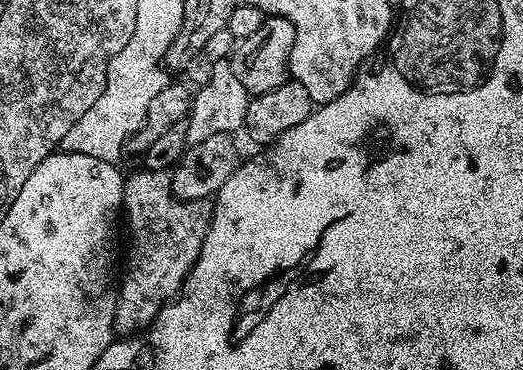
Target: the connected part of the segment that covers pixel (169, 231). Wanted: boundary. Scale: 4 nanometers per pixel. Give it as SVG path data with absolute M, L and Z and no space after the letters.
M142 167L139 168L139 173L134 173L125 178L126 186L124 187L124 195L122 196L122 209L124 217L126 213L126 221L130 224L130 254L126 257L126 270L122 273L122 286L119 284L116 289L118 302L116 303L116 315L114 316L114 332L118 335L138 335L147 327L153 325L156 315L162 308L174 300L179 293L182 292L182 287L186 283L186 276L190 274L190 268L196 263L196 259L200 255L200 247L206 238L206 232L210 226L210 213L207 206L202 201L180 201L174 195L174 186L172 184L171 174L167 171L152 171L151 169Z

